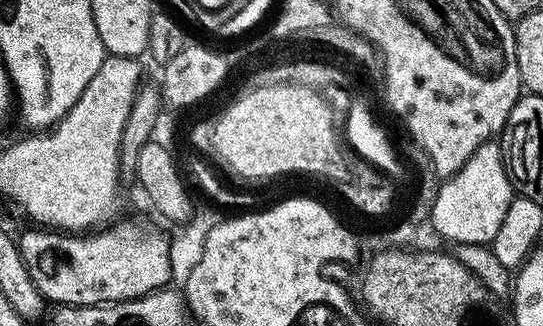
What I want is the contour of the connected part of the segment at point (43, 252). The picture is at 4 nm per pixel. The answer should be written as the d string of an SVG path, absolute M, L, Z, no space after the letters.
M124 221L87 236L47 228L31 228L19 235L20 256L49 303L106 306L113 302L132 302L165 289L173 281L169 235L148 222Z

